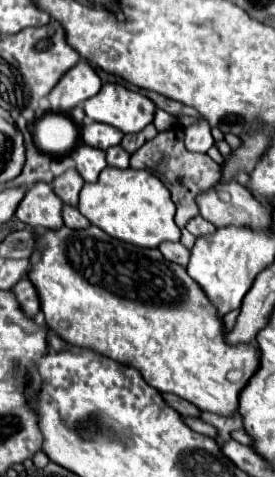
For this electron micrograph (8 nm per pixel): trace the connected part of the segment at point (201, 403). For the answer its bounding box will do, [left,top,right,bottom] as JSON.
[29,226,259,416]

